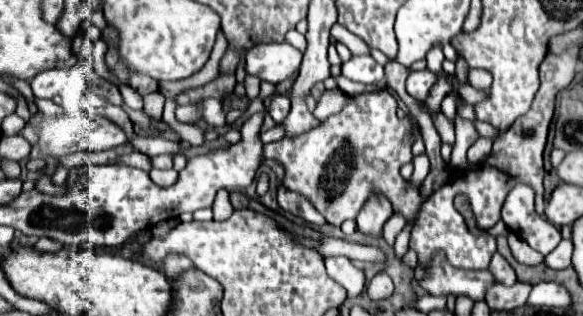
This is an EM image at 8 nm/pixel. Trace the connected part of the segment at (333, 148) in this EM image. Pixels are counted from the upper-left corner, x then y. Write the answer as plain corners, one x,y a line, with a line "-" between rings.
388,90
352,94
346,98
346,104
338,114
328,116
320,126
300,134
294,140
278,140
264,144
262,154
266,160
278,160
284,166
286,174
282,186
290,188
292,192
298,192
300,196
306,196
306,200
310,200
310,204
332,226
342,226
344,220
356,218
372,194
386,196
392,202
394,210
406,218
406,222
416,224
418,210
422,210
426,198
422,196
420,188
410,186
410,182
400,176
400,166
412,160
410,148
414,142
414,132
410,120
408,118
400,120
396,116
396,110
398,110
398,102
394,94

